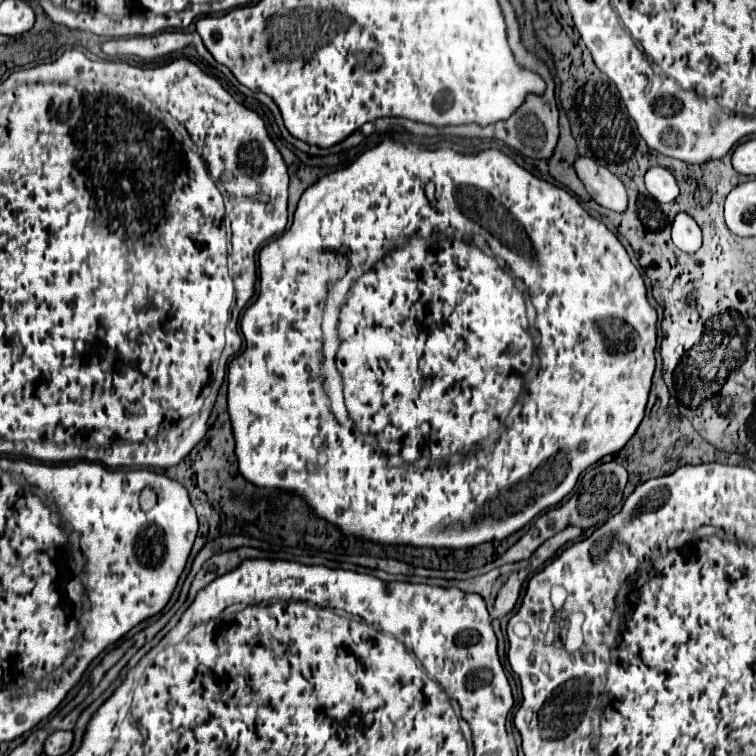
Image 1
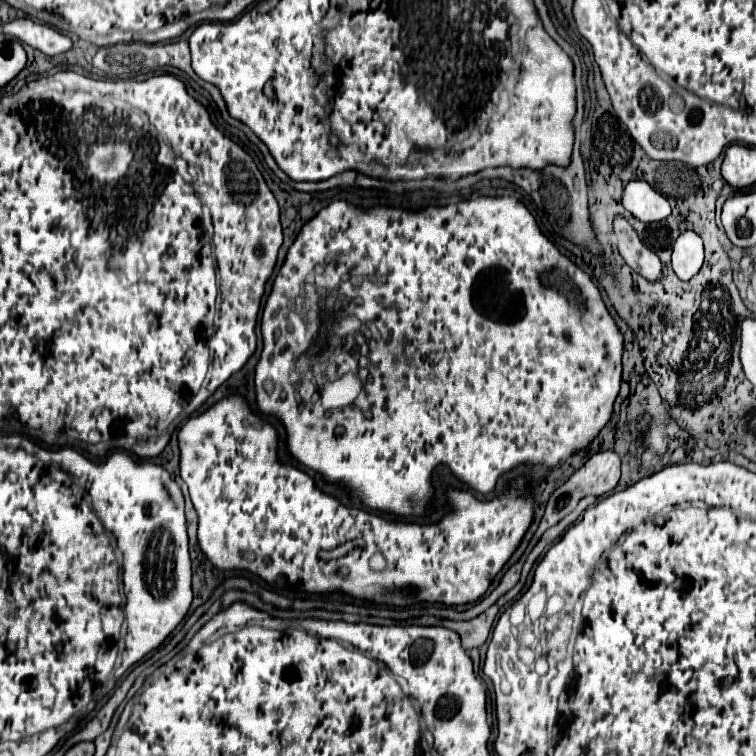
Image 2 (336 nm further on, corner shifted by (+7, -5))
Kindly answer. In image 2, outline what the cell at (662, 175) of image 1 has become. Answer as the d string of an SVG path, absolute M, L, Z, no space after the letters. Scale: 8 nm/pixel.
M631 180L625 186L623 206L641 222L659 222L671 214L669 200L655 192L645 180Z

